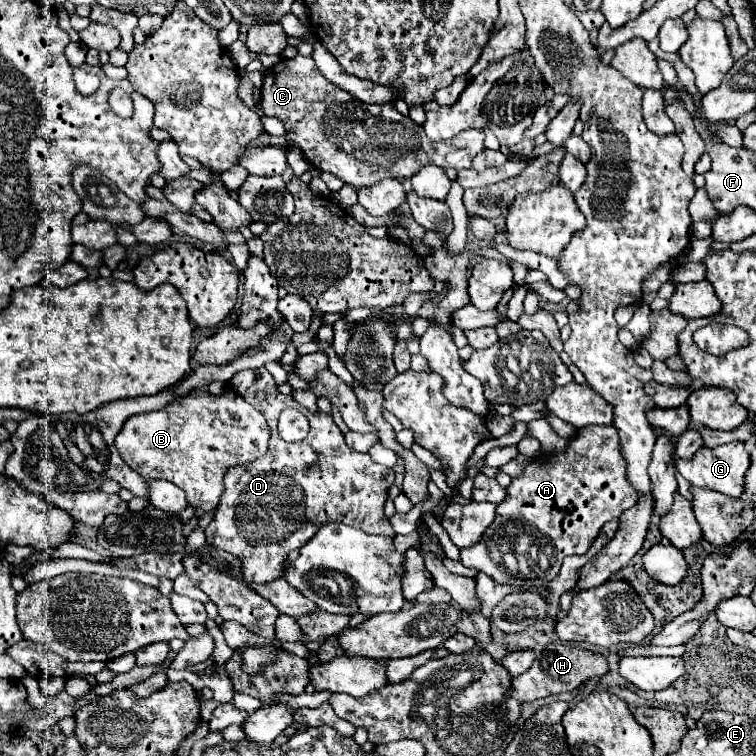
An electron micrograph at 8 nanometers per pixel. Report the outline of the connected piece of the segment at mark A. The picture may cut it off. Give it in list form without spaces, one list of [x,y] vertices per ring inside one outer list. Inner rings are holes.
[[[584,427],[576,433],[564,453],[540,455],[506,487],[504,501],[496,507],[492,525],[484,531],[482,541],[474,547],[460,549],[464,567],[490,575],[496,583],[526,589],[526,585],[548,585],[560,571],[564,557],[582,555],[590,549],[604,523],[620,517],[638,503],[638,493],[626,479],[626,461],[620,453],[618,431],[608,427]]]

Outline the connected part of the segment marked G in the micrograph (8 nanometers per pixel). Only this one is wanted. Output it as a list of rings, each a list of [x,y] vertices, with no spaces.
[[[734,441],[734,443],[726,443],[720,445],[716,449],[698,449],[696,455],[692,459],[676,459],[676,469],[680,471],[680,475],[686,475],[686,481],[692,487],[704,487],[710,491],[718,491],[724,493],[728,497],[740,497],[742,495],[742,475],[746,473],[746,467],[750,465],[750,455],[744,447],[742,441]]]

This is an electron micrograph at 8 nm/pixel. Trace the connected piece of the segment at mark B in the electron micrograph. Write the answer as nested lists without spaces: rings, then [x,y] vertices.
[[[232,389],[222,395],[194,391],[160,411],[132,415],[116,437],[122,459],[142,477],[166,479],[186,493],[192,507],[210,511],[224,491],[222,477],[232,465],[250,463],[268,451],[266,419]]]

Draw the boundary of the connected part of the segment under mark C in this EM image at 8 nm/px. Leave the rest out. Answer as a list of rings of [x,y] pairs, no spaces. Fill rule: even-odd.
[[[302,55],[282,59],[266,69],[262,111],[284,123],[288,139],[302,149],[310,165],[356,187],[378,183],[378,179],[386,177],[406,179],[416,175],[424,165],[468,169],[472,165],[466,163],[472,163],[484,149],[484,131],[478,129],[462,131],[462,135],[444,143],[430,141],[424,129],[414,125],[410,117],[398,113],[394,105],[366,105],[354,99],[350,93],[330,83],[318,67],[314,67],[314,59]]]

